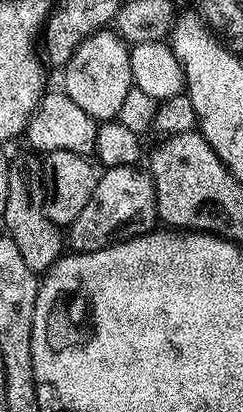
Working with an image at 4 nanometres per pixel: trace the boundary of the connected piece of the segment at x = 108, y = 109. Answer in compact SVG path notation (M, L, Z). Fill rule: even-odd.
M115 31L95 33L89 39L85 39L85 43L77 49L69 59L69 63L62 70L62 92L67 93L69 99L73 99L73 103L77 103L77 107L81 107L81 111L85 111L85 115L89 115L96 123L116 120L121 111L121 105L125 100L125 95L128 95L132 88L131 68L129 67L130 54L131 50L128 43Z

